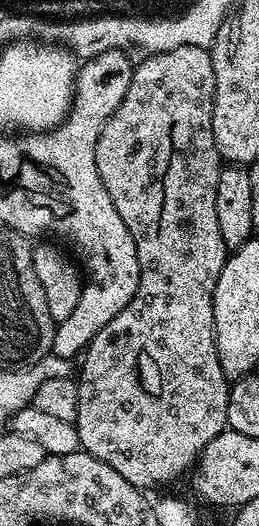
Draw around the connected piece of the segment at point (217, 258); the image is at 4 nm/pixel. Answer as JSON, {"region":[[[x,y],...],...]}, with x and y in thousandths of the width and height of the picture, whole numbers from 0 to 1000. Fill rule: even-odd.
{"region":[[[695,87],[649,99],[583,103],[552,108],[517,129],[517,143],[494,160],[494,175],[479,175],[479,190],[463,205],[402,236],[386,251],[386,266],[371,266],[371,319],[386,327],[386,342],[402,342],[402,357],[417,357],[417,373],[432,373],[432,388],[448,388],[448,403],[463,403],[463,418],[494,433],[510,456],[525,464],[525,487],[541,494],[541,540],[525,548],[525,563],[502,576],[347,648],[309,681],[309,702],[293,711],[301,730],[301,827],[313,854],[336,856],[371,875],[417,882],[417,890],[448,890],[494,920],[537,928],[610,924],[622,916],[672,916],[703,899],[714,903],[780,867],[780,854],[857,817],[876,816],[880,753],[892,728],[849,700],[849,677],[834,662],[834,631],[826,629],[826,557],[834,532],[849,532],[849,517],[865,510],[880,477],[865,464],[865,449],[849,449],[849,426],[834,418],[834,342],[849,321],[849,302],[834,266],[819,259],[819,205],[826,203],[826,169],[834,144],[819,137],[811,97],[788,87]]]}

